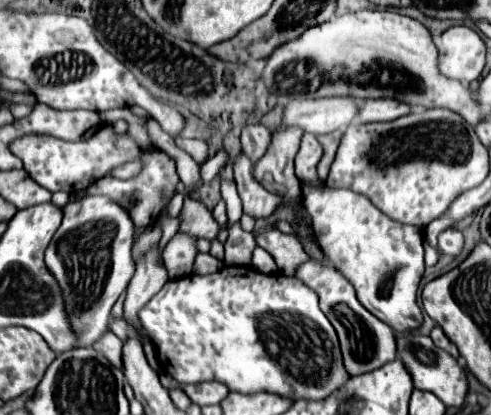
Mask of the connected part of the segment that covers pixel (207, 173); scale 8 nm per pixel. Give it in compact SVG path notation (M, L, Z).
M220 149L212 159L208 159L202 167L200 167L200 183L210 183L220 171L222 171L222 167L224 167L224 163L226 163L226 153Z

